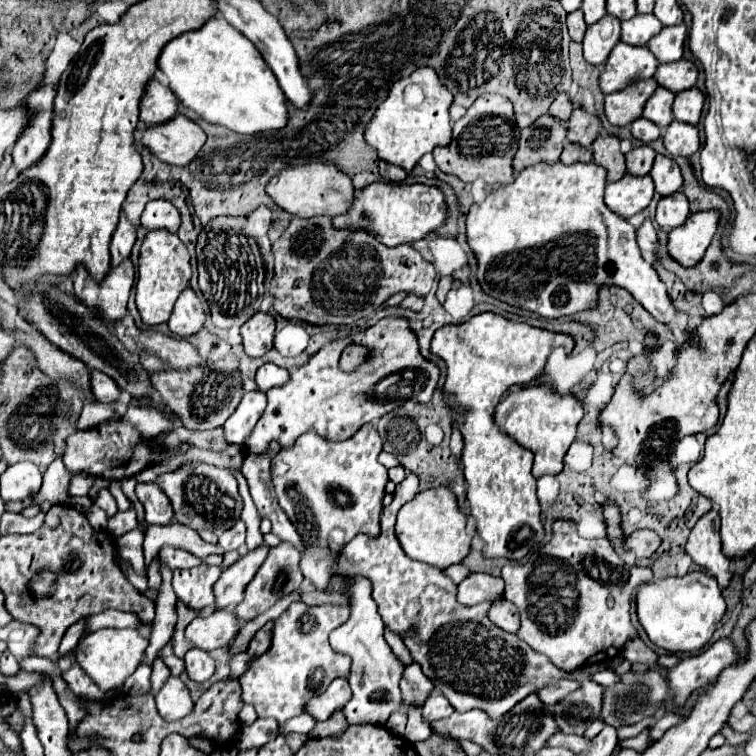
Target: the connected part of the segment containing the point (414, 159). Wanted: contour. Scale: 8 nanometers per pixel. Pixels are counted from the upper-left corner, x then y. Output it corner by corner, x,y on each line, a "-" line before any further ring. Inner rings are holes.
430,66
418,68
408,78
400,78
392,84
388,98
376,108
372,120
366,124
364,138
378,152
380,160
390,162
410,172
426,152
432,152
436,146
450,144
452,140
450,136
452,126
450,126
450,116
448,116
450,104
452,104
452,94
448,92
446,86
442,86
434,68
-
410,82
416,82
418,86
422,86
424,100
420,106
404,104
404,88

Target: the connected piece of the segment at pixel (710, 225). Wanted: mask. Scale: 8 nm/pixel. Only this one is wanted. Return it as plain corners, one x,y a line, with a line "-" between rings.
696,212
682,226
668,232
668,254
680,266
692,268
696,266
714,232
718,228
718,212

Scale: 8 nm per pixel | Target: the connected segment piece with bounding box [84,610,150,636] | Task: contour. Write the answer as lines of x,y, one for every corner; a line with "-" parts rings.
106,610
106,612
100,612
100,614
90,616
86,620
84,634
96,632
100,628
136,628
144,636
150,634
150,626
138,624
138,618
134,614
130,614
130,612
118,612
118,610

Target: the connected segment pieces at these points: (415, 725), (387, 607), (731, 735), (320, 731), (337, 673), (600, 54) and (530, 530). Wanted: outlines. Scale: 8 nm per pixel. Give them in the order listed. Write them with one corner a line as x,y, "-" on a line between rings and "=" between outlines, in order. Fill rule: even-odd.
410,708
410,712
408,712
408,726
406,726
404,736
412,744
430,738
430,724
422,720
422,714
420,712
422,712
420,708
=
408,472
406,480
396,486
392,504
380,514
380,536
356,536
344,548
338,568
346,574
362,574
370,578
372,598
378,604
378,614
382,616
384,626
404,640
414,662
422,666
422,672
456,712
478,708
484,710
488,718
504,716
528,694
542,688
542,684
568,678
568,674
556,668
546,656
528,648
516,634
506,634
490,624
490,600
476,606
462,606
456,600
456,584
452,584
442,570
410,560
404,554
394,534
394,524
398,510
410,502
416,492
418,476
=
724,723
724,726
721,730
722,734
724,735
726,742
733,746
743,746
747,743
750,732
747,733
739,733
735,732
728,723
=
334,710
334,714
326,722
316,722
314,728
308,732
308,738
340,738
348,722
342,710
=
292,602
286,612
274,622
272,630
272,646
260,658
250,662
244,676
240,676
242,700
252,704
260,718
276,718
278,724
286,722
292,716
302,714
302,704
314,694
320,694
328,688
334,678
350,676
350,656
342,656
332,650
328,644
328,634
348,620
348,606
344,604
322,604
322,606
306,606
302,602
-
316,668
324,670
324,678
320,688
312,690
310,676
=
606,14
594,26
588,26
582,42
584,58
594,66
602,66
606,62
606,56
618,42
620,42
620,20
614,20
614,16
=
490,312
472,316
464,324
442,326
430,344
430,352
446,362
442,392
444,400
456,412
454,424
464,440
460,458
468,482
470,516
476,520
478,536
484,540
482,552
486,558
504,556
508,560
520,560
532,546
544,540
536,478
530,472
534,456
494,424
494,408
510,386
528,384
542,376
544,364
556,346
572,352
574,340
566,334
510,322
-
450,396
454,396
454,400
450,400

